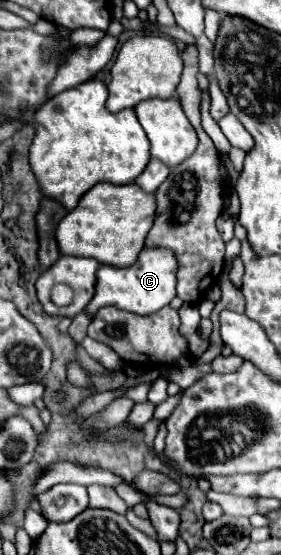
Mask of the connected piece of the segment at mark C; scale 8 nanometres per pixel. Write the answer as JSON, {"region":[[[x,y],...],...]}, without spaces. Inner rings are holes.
{"region":[[[144,247],[138,261],[124,269],[102,265],[98,269],[96,295],[88,303],[86,313],[90,315],[90,319],[94,319],[96,311],[104,305],[114,305],[136,315],[156,313],[176,297],[176,269],[178,269],[176,255],[172,249],[166,247]]]}

